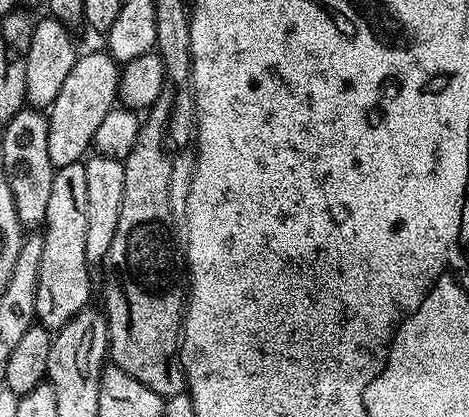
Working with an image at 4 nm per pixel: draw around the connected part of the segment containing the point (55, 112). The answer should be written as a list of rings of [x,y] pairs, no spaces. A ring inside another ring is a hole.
[[[107,52],[81,54],[77,58],[46,115],[50,163],[57,169],[81,160],[92,149],[94,131],[98,131],[103,116],[107,115],[117,102],[120,74],[119,64]]]

